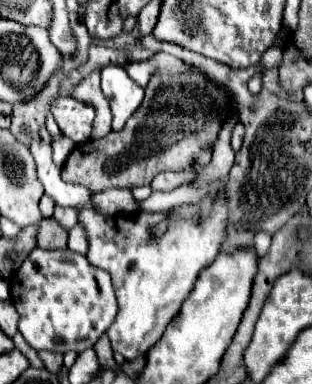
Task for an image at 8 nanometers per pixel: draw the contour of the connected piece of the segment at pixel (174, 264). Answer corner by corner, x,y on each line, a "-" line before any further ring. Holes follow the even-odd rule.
32,137
30,151
36,159
38,177
46,193
60,207
72,207
78,211
78,223
84,227
88,237
86,259
92,265
108,271
112,277
118,301
118,315
106,331
112,349
128,361
144,357
164,335
166,325
178,315
182,301
188,297
194,281
198,279
198,273
208,267
220,253
230,221
226,185
218,187
216,199
208,215
196,215
192,219
170,219
168,213
148,211
138,213
138,217
106,215
96,211
96,205
92,203
92,193
86,187
68,185
62,181
60,167
56,167
52,161
50,143
46,143
42,137
-
166,219
170,219
170,227
162,235
154,233
154,227

